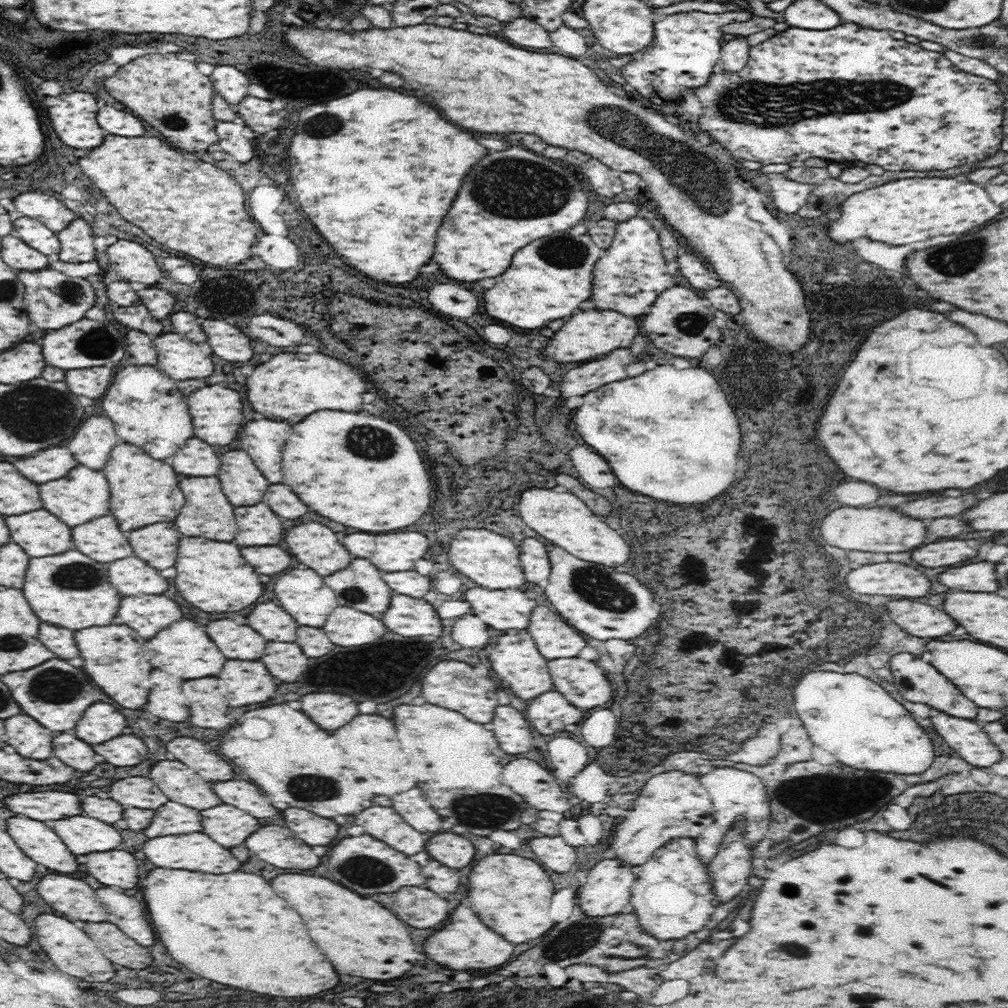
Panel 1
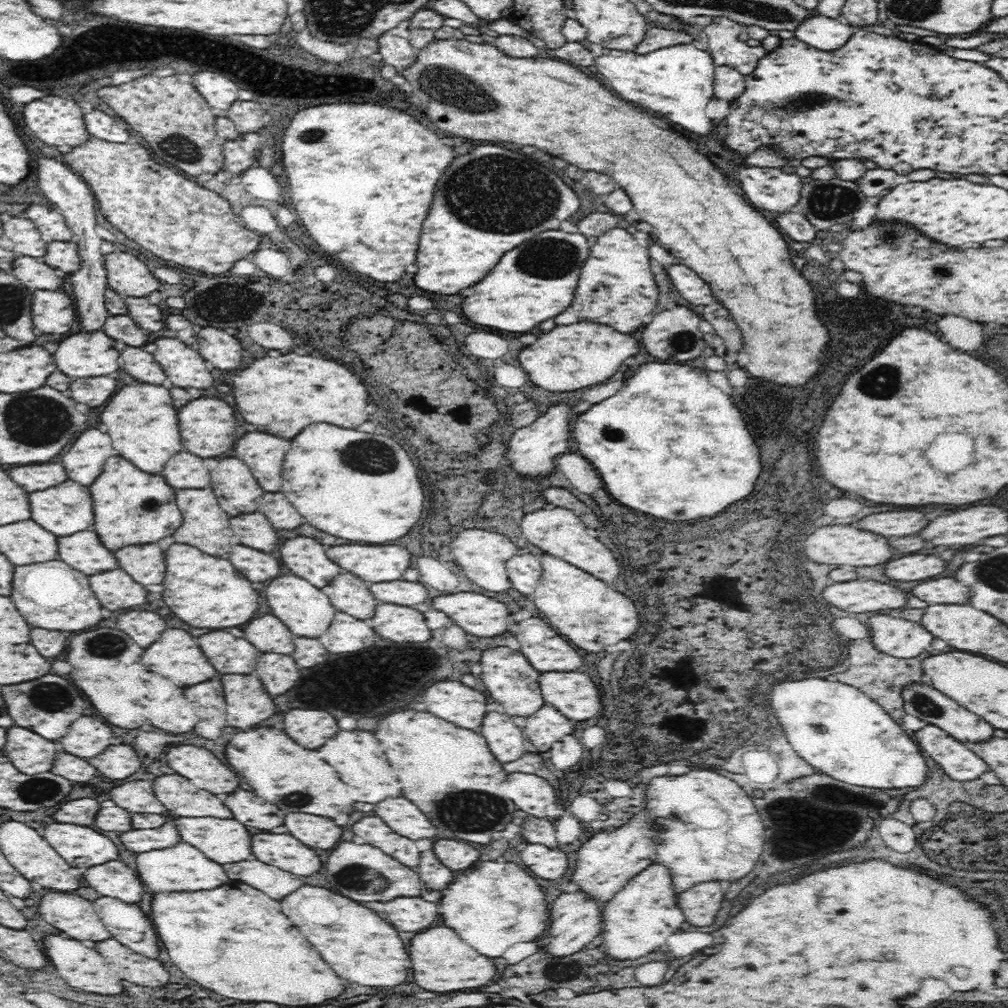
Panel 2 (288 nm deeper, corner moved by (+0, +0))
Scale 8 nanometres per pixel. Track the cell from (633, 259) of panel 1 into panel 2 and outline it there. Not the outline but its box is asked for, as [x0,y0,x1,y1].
[554,228,660,334]

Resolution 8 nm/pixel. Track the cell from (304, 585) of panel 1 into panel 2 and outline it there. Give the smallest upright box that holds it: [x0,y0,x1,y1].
[266,576,336,638]

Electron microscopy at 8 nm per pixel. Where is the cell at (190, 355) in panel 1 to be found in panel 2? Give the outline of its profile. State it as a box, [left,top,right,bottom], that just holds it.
[152,338,214,390]

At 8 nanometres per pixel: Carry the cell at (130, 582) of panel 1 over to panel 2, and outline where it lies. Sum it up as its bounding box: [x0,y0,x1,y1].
[90,568,148,612]

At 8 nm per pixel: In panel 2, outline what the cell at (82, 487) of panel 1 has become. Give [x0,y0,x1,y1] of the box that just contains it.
[30,480,94,536]

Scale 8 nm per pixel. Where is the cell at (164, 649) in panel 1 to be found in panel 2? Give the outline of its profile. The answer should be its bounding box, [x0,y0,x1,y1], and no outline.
[144,628,218,686]

